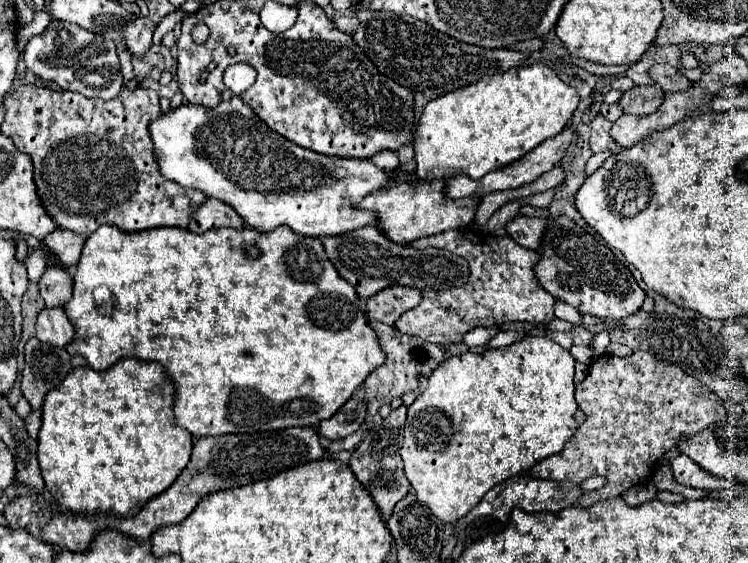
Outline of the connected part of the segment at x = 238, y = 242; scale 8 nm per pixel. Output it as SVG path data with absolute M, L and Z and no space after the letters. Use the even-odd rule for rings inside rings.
M100 227L86 239L82 257L76 265L74 275L74 295L64 305L64 311L74 325L74 341L66 347L70 355L82 355L88 365L96 371L110 369L120 359L148 359L152 357L152 347L160 349L162 339L162 365L170 371L170 377L176 385L176 403L174 417L180 427L190 431L194 437L206 435L228 435L228 433L258 433L258 431L276 431L286 427L318 427L320 421L330 419L350 397L352 393L368 379L368 375L386 361L386 353L378 343L378 335L368 325L368 317L362 301L356 295L356 289L336 277L336 267L328 259L320 239L294 235L288 227L278 227L270 235L258 235L258 231L244 229L214 229L206 233L190 233L188 229L178 227L160 227L158 231L142 231L142 235L122 235L116 227Z

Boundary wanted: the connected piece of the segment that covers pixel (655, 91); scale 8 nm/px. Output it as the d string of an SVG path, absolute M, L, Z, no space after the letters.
M652 83L652 85L642 85L642 87L634 87L634 89L626 91L618 105L624 109L624 113L650 115L650 113L658 111L662 99L664 99L662 87Z

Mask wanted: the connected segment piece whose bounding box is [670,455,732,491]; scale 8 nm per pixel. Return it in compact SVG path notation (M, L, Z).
M678 455L676 459L672 459L670 461L670 469L672 469L674 479L680 485L686 485L686 487L708 489L708 491L722 491L722 489L732 487L732 481L720 479L720 477L712 477L700 465L690 461L686 455Z

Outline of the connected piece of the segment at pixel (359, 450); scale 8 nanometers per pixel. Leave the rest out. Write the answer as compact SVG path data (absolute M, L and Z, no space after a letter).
M400 405L398 409L394 409L390 413L388 419L380 421L378 425L374 425L368 433L368 437L364 437L360 441L360 445L352 451L352 459L350 459L350 469L356 475L356 479L362 483L362 487L370 493L370 497L374 499L374 503L378 505L378 511L382 515L384 521L390 519L396 503L400 499L406 497L406 493L410 491L410 481L404 475L404 465L402 465L402 457L400 457L400 445L402 445L402 431L404 431L404 423L406 423L406 407Z

